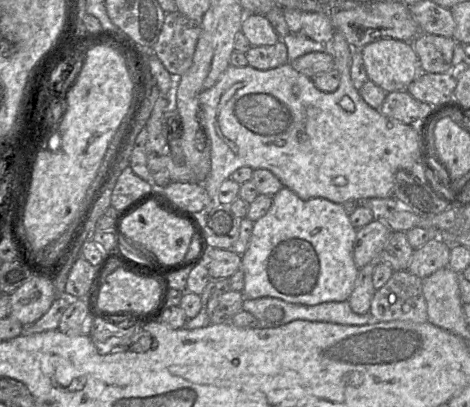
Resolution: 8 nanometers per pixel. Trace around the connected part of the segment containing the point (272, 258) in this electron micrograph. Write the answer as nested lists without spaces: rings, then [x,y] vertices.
[[[282,187],[272,197],[268,212],[254,222],[247,250],[242,255],[245,282],[241,292],[243,298],[274,297],[308,306],[347,301],[359,272],[353,256],[356,232],[342,204],[321,197],[302,200],[287,187]]]

